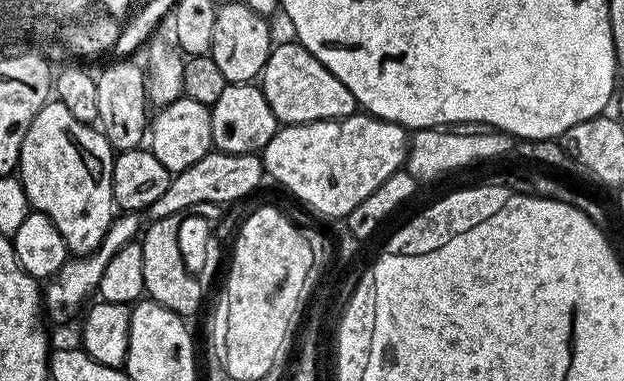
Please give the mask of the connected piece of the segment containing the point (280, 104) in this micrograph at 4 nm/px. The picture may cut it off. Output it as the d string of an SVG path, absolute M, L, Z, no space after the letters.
M293 40L283 43L282 46L274 45L270 49L269 58L259 75L259 85L278 123L287 126L302 126L308 122L332 122L338 118L347 118L358 109L355 96L351 96L348 88L317 57Z

